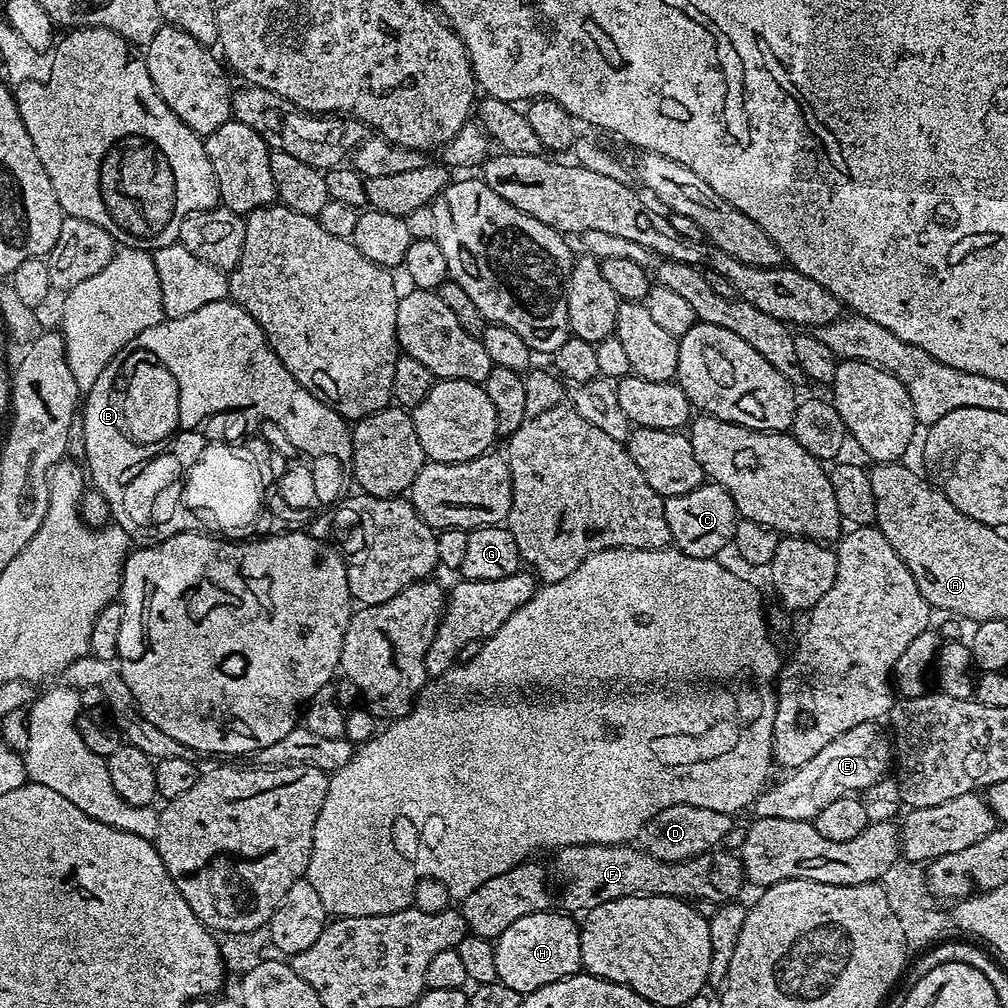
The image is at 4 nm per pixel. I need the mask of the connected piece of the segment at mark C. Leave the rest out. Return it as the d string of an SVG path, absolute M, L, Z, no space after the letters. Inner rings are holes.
M705 482L698 485L690 494L669 496L664 501L666 510L666 526L670 526L672 544L679 552L685 552L690 558L719 557L720 551L732 543L732 535L736 529L738 513L734 506L734 498L720 484Z

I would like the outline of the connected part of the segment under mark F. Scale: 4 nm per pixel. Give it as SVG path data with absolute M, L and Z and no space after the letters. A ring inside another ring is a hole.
M631 843L575 844L569 848L561 848L555 853L556 872L564 879L560 892L556 889L556 884L552 881L546 865L525 862L506 870L506 874L498 874L498 878L489 878L488 881L482 882L478 890L470 890L470 894L459 901L458 910L466 918L471 935L495 938L502 934L502 930L506 930L506 926L518 922L518 918L526 918L526 914L535 912L547 912L560 904L564 904L560 906L568 914L583 914L602 902L614 902L618 898L630 898L631 896L673 896L689 902L709 900L719 906L735 901L739 897L736 895L739 894L740 887L746 884L744 863L740 861L735 851L713 850L700 853L686 861L660 861L643 847L640 847L641 849L632 847L636 846Z

